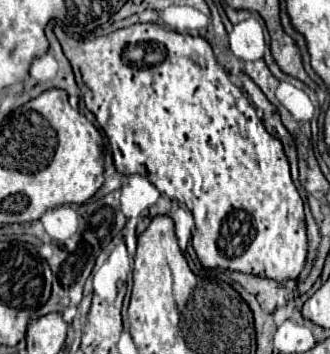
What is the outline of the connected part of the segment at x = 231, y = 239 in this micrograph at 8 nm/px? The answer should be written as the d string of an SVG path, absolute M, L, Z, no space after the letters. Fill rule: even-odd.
M133 24L121 30L115 30L107 36L86 38L72 37L56 25L53 29L57 40L61 42L61 48L67 56L67 60L73 66L77 86L83 92L85 106L95 114L99 126L109 138L111 152L113 152L113 161L117 172L131 176L131 174L141 174L149 178L149 182L165 196L171 200L177 200L179 204L185 204L195 218L195 234L193 234L193 248L197 252L199 262L205 268L223 268L223 270L237 270L261 278L271 278L271 280L297 280L299 272L303 270L305 256L307 256L307 234L305 234L305 218L303 218L303 200L291 180L289 174L289 162L283 154L281 142L271 136L261 120L255 114L255 108L249 104L245 94L229 80L227 72L221 68L221 64L215 60L213 50L209 42L201 36L189 36L189 34L179 34L175 30L161 28L159 24Z

